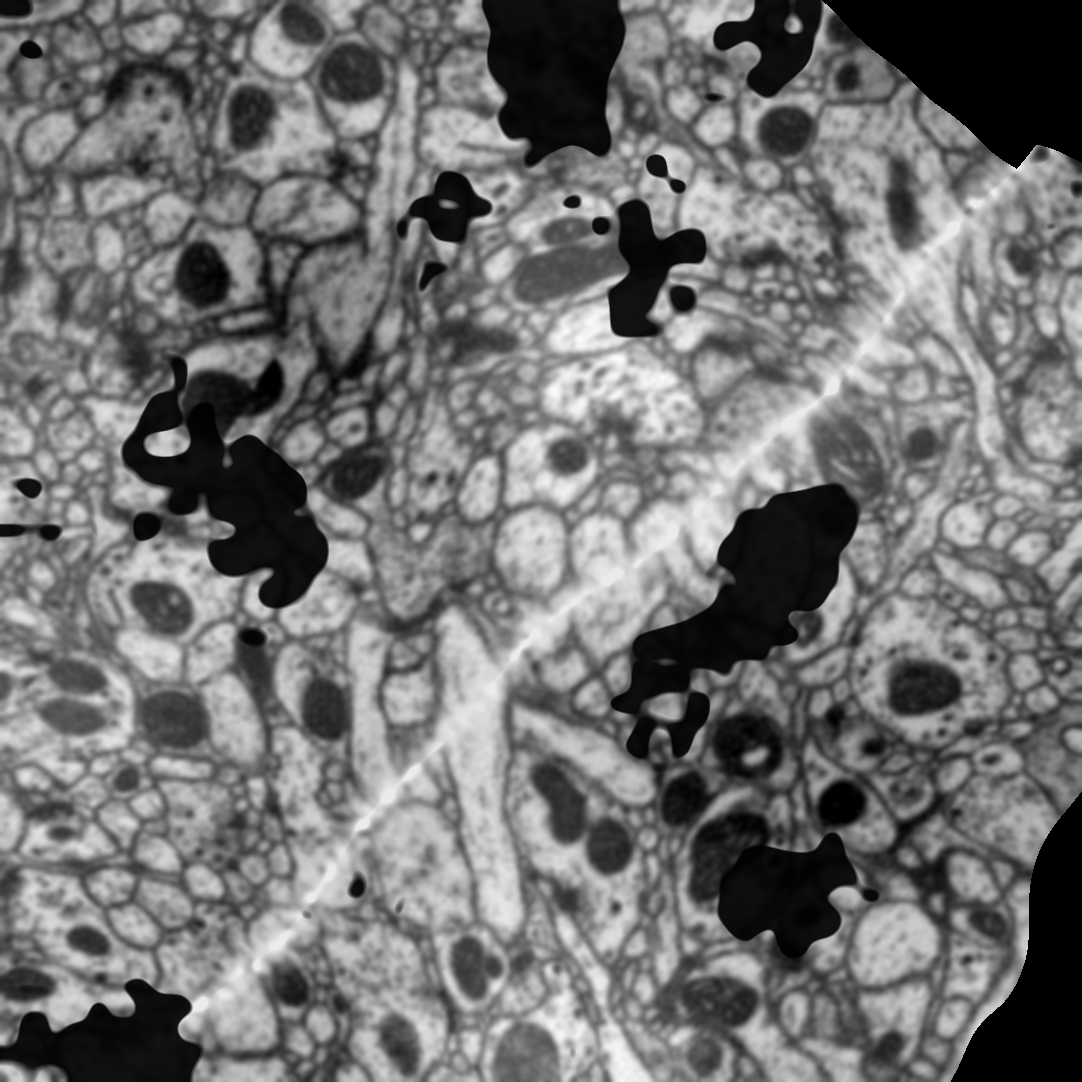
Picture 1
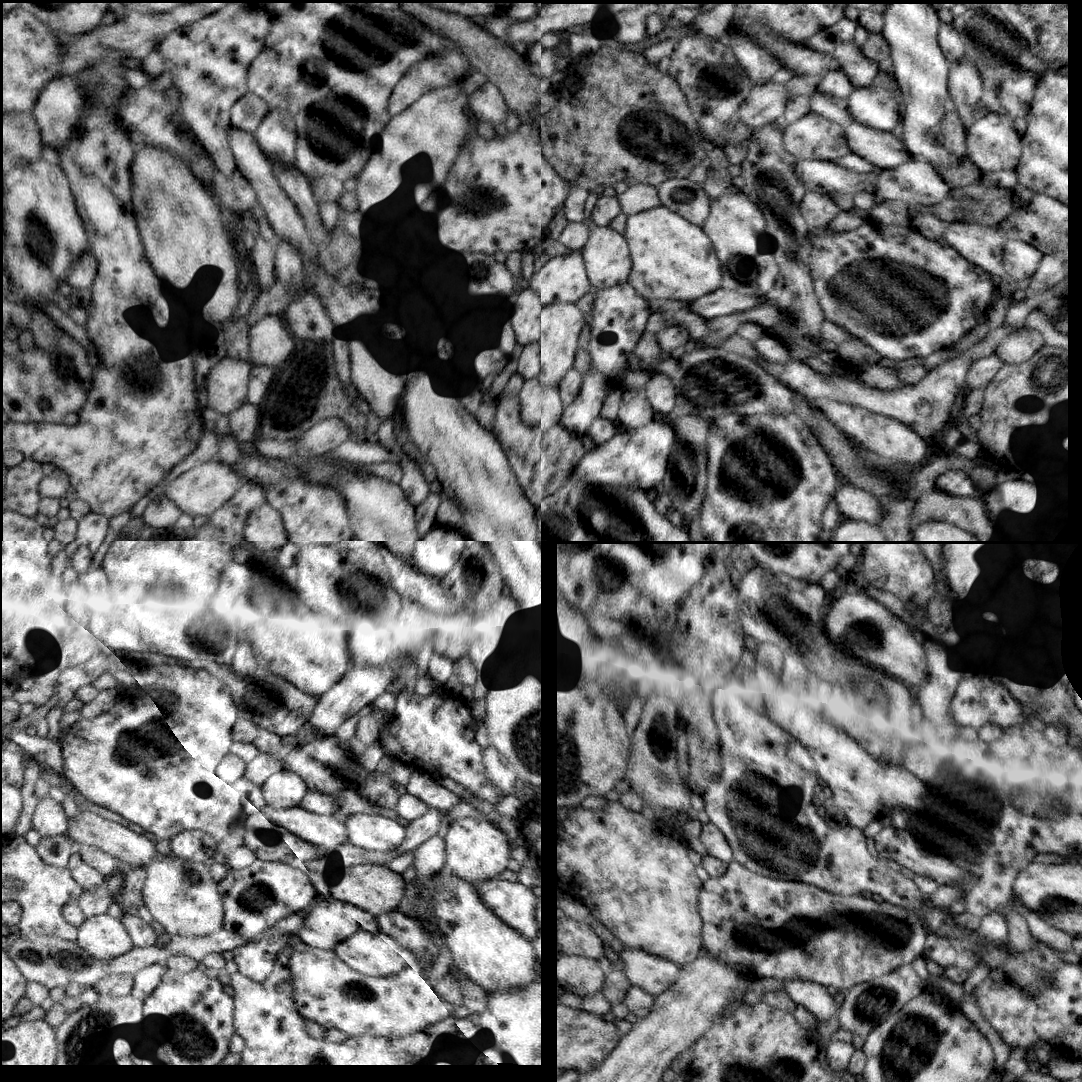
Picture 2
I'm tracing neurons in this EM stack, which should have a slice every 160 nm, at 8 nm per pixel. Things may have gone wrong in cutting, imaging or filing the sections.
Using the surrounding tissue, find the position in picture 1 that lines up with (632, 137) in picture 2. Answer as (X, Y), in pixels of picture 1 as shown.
(822, 429)

